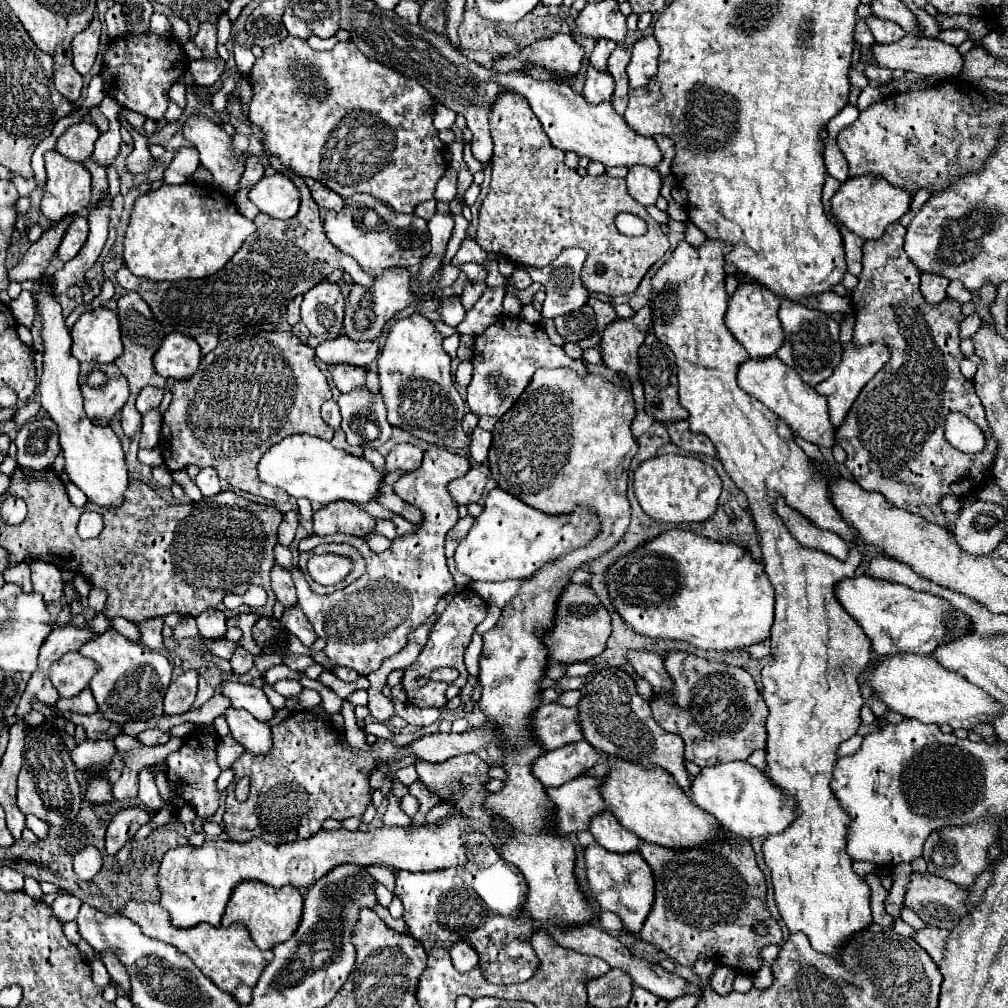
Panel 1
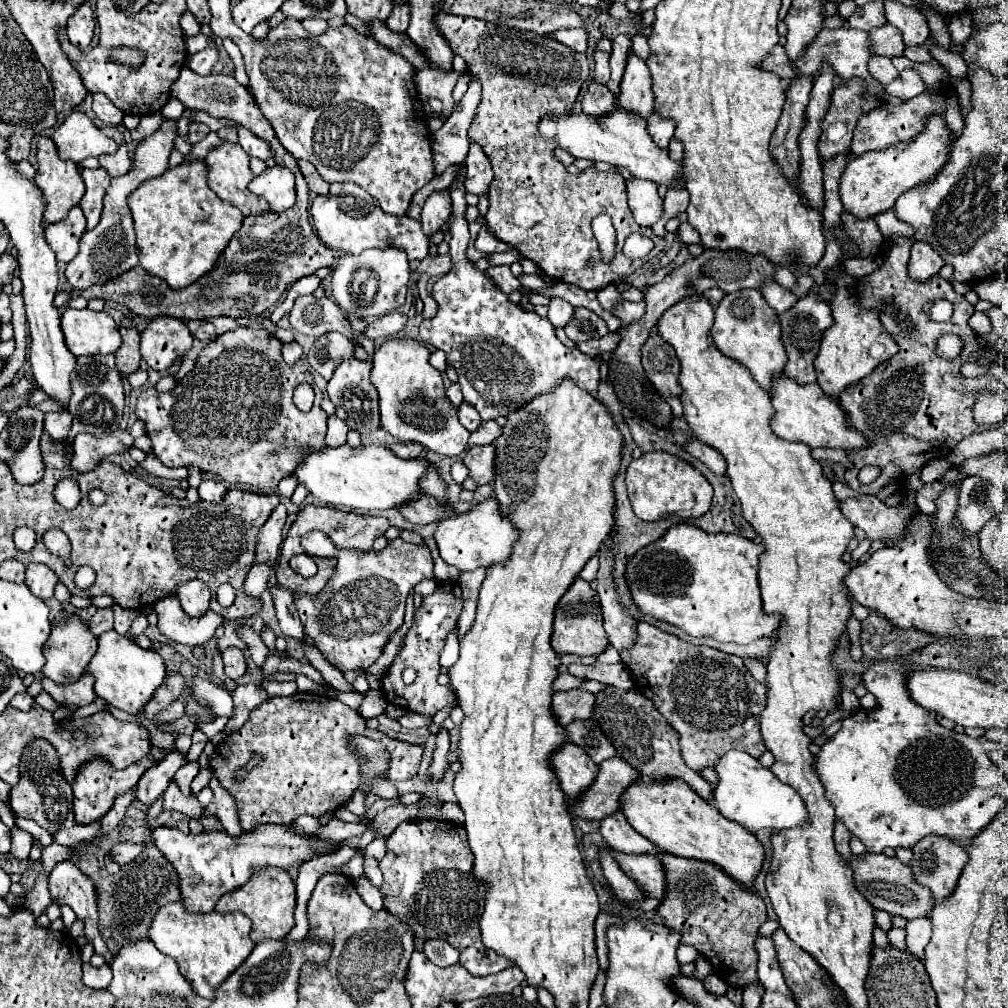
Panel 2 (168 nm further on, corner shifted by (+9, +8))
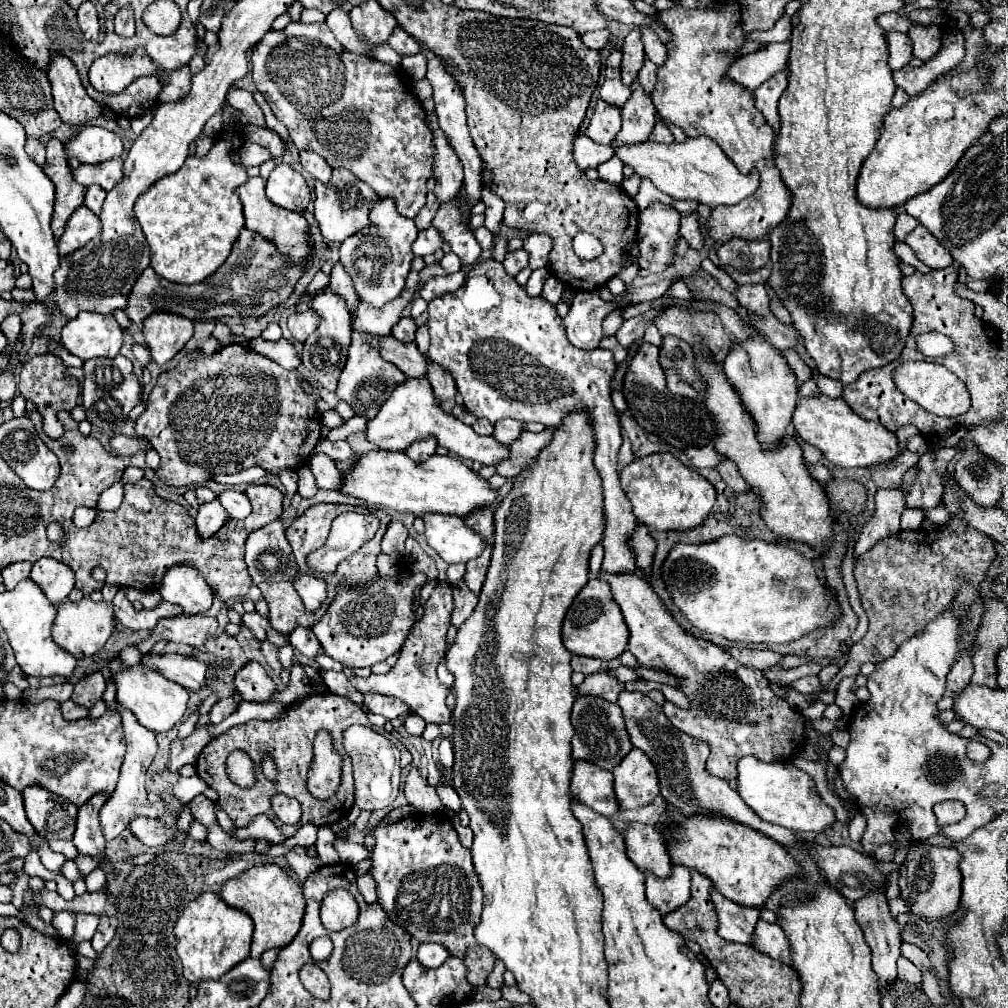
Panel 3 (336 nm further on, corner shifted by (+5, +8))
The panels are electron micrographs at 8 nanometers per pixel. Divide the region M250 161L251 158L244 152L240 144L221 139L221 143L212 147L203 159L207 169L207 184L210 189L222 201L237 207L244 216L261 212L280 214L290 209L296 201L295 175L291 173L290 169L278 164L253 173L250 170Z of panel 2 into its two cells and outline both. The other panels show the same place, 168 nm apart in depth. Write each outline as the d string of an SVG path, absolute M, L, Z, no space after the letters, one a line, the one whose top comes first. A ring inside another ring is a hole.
M221 139L219 145L212 147L208 151L203 162L207 169L207 184L222 201L229 202L237 207L244 216L251 216L254 213L271 212L269 205L263 197L248 190L248 184L255 177L256 173L251 172L249 163L251 158L244 152L238 143L230 143L226 139Z
M281 165L258 171L248 184L248 190L263 197L273 213L283 213L296 201L295 175Z

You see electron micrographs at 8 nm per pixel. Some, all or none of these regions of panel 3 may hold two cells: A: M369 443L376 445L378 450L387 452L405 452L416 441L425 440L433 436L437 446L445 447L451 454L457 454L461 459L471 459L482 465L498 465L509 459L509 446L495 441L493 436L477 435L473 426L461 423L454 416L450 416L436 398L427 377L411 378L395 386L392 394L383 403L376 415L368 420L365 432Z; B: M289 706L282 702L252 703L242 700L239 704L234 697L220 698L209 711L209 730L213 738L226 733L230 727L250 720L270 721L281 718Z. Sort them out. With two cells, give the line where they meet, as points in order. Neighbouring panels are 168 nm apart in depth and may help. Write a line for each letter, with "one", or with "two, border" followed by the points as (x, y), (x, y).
A: one
B: two, border (239, 704), (234, 712), (220, 722), (210, 725)

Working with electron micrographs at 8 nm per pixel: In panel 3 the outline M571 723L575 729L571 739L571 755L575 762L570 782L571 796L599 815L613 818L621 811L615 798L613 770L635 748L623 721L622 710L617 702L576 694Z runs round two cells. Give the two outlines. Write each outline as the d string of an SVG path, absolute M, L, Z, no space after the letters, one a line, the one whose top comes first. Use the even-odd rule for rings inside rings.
M576 694L571 712L571 723L575 729L575 735L571 739L571 755L574 762L594 763L598 765L598 768L613 772L623 757L635 748L617 702L606 701L591 695Z
M574 763L570 792L573 799L599 815L613 818L621 811L615 798L613 772L598 768L594 763Z

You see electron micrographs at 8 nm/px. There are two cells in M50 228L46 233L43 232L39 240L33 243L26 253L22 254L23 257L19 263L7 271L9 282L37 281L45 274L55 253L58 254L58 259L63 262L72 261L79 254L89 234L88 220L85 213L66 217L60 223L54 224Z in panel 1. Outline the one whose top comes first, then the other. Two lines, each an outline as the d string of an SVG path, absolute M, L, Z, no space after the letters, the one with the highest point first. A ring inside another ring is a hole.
M85 213L72 216L70 225L65 230L65 234L63 234L55 252L58 254L58 259L63 262L72 261L82 249L88 234L89 227Z
M66 217L60 223L52 225L46 233L43 232L39 240L22 254L23 257L19 263L7 271L9 282L35 282L42 277L52 261L70 221L71 217Z

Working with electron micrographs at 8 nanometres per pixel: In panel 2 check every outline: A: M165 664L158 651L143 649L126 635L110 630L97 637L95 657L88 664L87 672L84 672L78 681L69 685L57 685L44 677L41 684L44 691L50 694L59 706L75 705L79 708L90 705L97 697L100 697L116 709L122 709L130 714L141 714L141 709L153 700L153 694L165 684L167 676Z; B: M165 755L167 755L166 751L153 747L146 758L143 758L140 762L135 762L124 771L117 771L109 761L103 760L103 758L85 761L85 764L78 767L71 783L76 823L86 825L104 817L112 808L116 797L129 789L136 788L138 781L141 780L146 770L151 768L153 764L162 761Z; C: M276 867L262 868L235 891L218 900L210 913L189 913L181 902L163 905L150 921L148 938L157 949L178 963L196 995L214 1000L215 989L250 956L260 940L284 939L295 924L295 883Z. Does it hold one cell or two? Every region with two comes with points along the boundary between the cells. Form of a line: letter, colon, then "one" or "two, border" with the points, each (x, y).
A: two, border (87, 672), (94, 679), (93, 691), (96, 697)
B: one
C: two, border (214, 910), (221, 913), (229, 911), (241, 912), (251, 922), (250, 938), (254, 944)

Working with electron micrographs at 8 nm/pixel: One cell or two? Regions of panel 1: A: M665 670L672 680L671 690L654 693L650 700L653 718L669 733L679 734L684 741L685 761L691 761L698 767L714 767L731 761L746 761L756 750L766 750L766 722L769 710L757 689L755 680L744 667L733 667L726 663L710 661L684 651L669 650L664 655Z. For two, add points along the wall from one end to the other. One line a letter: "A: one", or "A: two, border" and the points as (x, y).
A: one

